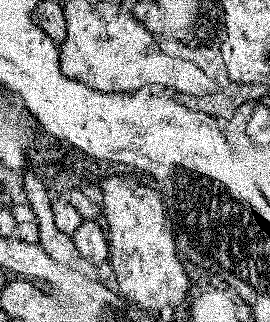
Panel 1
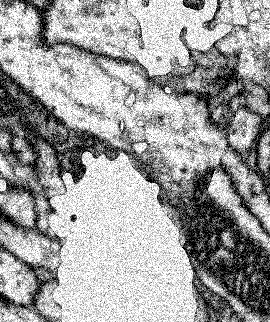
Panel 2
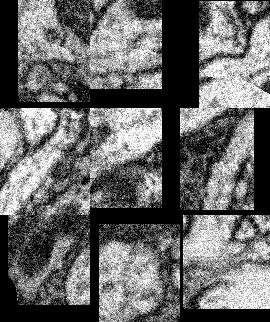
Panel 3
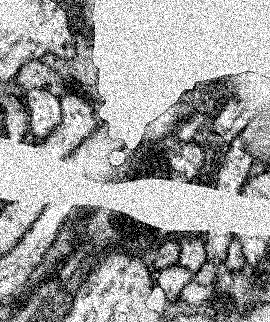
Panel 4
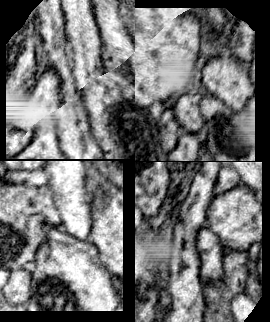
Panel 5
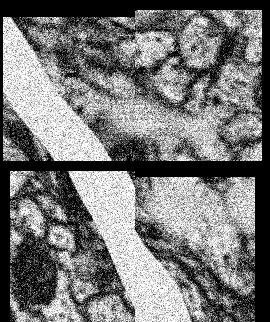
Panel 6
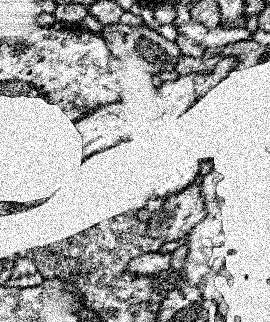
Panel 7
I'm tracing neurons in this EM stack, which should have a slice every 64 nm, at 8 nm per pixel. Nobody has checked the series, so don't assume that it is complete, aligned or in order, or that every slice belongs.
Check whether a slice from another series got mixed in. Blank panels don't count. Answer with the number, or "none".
7

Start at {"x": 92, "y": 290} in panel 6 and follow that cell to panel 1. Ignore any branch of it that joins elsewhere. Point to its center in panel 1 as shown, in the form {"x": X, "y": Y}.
{"x": 28, "y": 235}

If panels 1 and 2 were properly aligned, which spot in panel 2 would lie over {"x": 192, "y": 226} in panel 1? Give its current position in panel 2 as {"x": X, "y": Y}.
{"x": 198, "y": 253}

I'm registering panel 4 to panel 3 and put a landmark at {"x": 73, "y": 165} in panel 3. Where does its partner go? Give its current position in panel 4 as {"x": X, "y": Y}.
{"x": 80, "y": 151}

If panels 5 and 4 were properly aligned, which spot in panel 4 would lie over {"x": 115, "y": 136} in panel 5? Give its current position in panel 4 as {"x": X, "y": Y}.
{"x": 121, "y": 173}

